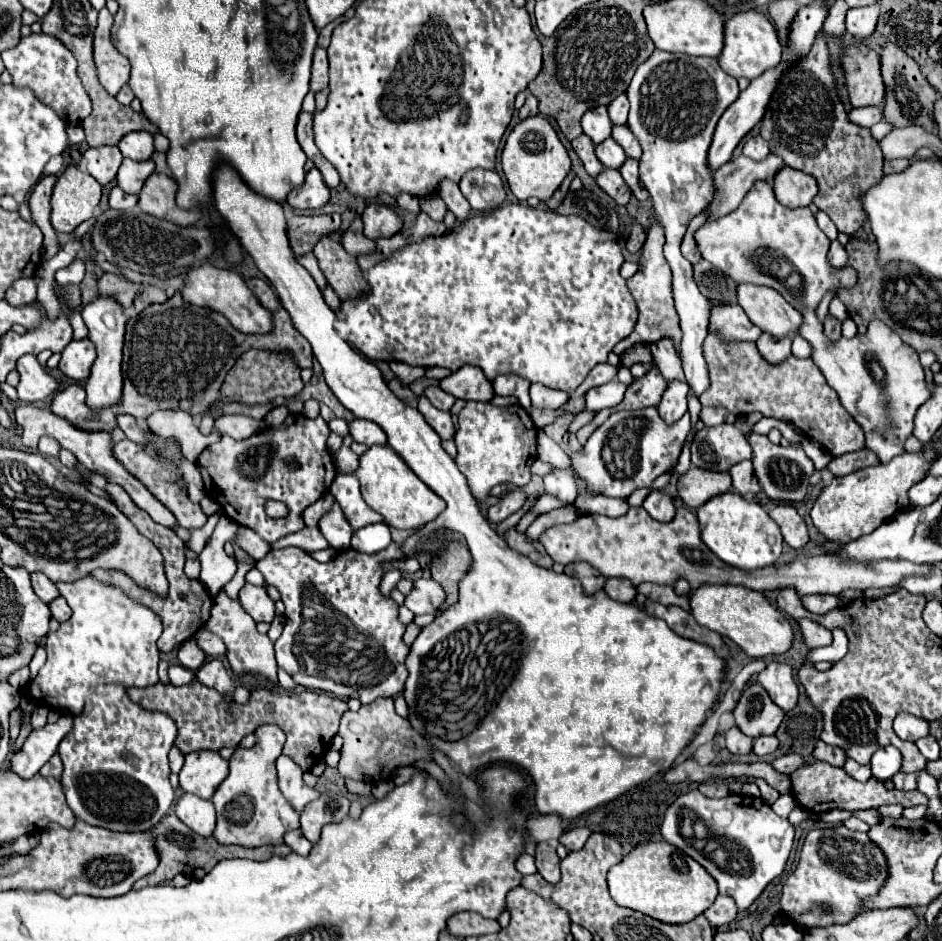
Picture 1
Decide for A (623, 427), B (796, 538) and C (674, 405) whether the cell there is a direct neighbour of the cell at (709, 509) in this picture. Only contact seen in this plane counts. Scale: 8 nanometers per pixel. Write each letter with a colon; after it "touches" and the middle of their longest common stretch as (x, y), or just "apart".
A: apart
B: touches (778, 527)
C: apart

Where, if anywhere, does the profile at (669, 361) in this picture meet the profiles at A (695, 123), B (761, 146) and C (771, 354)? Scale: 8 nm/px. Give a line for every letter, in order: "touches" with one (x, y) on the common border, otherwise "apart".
A: touches (682, 368)
B: apart
C: apart

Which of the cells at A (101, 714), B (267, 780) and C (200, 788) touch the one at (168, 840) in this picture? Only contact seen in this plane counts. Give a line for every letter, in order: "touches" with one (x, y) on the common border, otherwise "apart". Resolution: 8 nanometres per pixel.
A: touches (160, 820)
B: touches (241, 845)
C: apart

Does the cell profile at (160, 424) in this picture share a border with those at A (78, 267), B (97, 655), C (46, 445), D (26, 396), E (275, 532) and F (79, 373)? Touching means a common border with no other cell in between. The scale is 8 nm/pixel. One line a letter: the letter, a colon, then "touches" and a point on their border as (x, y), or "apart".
A: apart
B: apart
C: apart
D: apart
E: touches (202, 450)
F: apart

